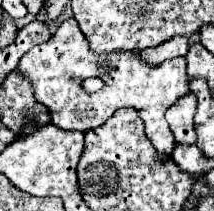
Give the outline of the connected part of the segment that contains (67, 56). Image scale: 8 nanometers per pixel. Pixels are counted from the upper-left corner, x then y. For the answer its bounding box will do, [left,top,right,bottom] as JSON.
[17,18,189,154]

